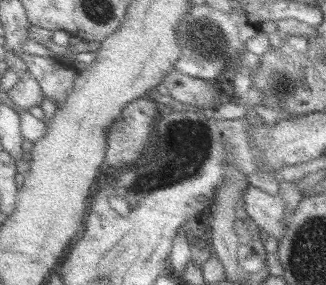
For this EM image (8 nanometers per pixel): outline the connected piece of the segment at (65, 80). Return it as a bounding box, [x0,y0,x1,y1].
[19,53,78,108]

